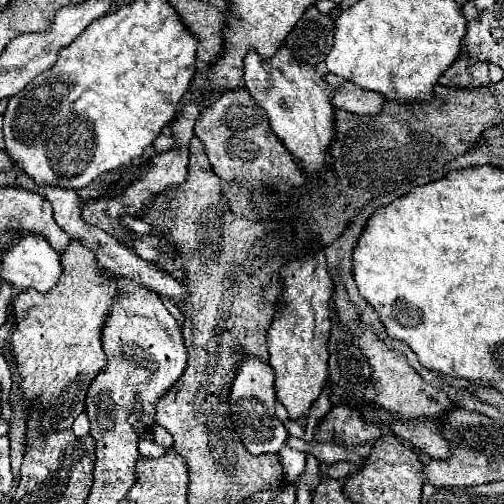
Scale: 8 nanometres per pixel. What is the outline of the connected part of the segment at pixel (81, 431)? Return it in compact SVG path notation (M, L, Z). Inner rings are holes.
M83 412L83 414L79 414L79 416L75 418L75 422L73 422L71 430L73 430L73 434L75 434L75 436L85 436L85 434L89 432L89 420L87 420L85 412Z

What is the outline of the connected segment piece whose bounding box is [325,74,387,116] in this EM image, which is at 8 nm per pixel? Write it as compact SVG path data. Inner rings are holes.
M327 74L325 80L333 86L337 86L337 90L333 94L335 108L343 108L343 110L353 112L353 114L369 116L369 114L379 114L383 110L383 104L387 102L387 98L383 94L363 90L363 88L351 84L349 80L341 80L335 74Z

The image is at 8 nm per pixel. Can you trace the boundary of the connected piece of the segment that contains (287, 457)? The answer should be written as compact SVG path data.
M283 448L279 452L281 466L283 466L284 479L288 483L296 482L306 470L306 458L303 452L293 448Z

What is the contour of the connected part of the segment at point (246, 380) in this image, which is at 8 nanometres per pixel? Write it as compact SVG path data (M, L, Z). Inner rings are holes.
M255 356L245 358L239 366L237 378L231 386L231 420L233 426L251 454L267 454L267 452L279 452L289 438L289 432L275 416L275 390L273 390L273 368L269 364L263 364Z

